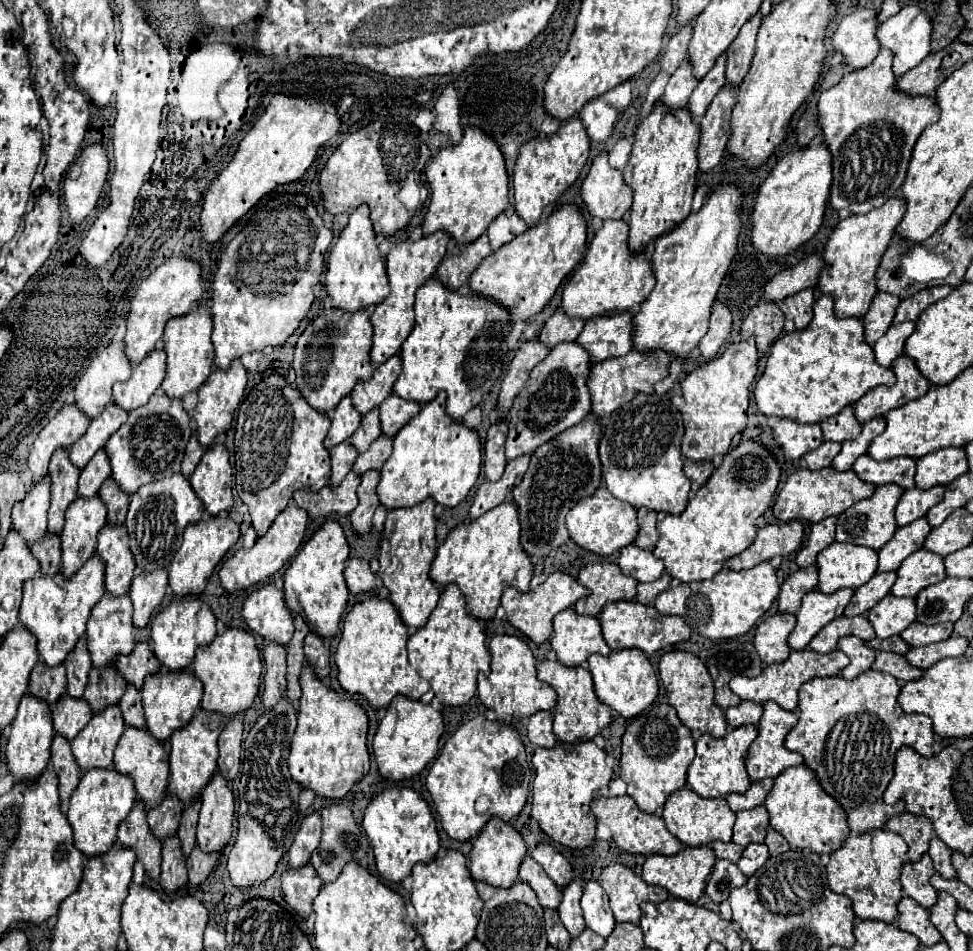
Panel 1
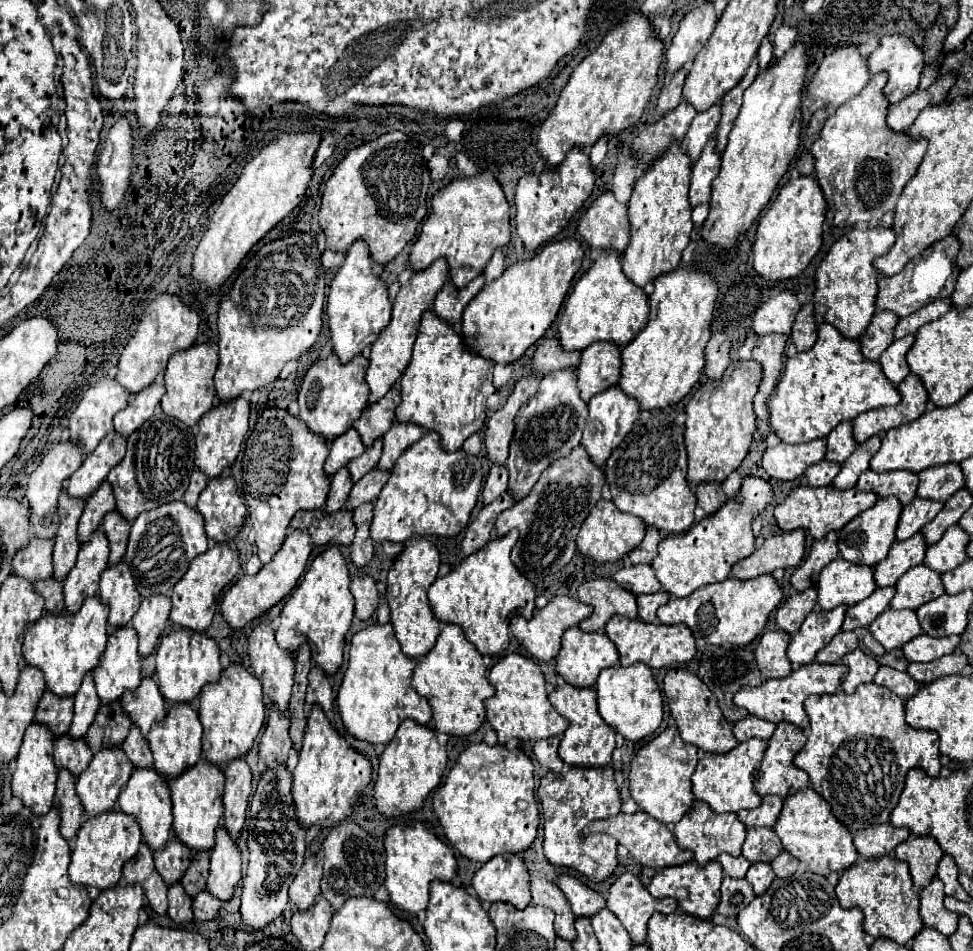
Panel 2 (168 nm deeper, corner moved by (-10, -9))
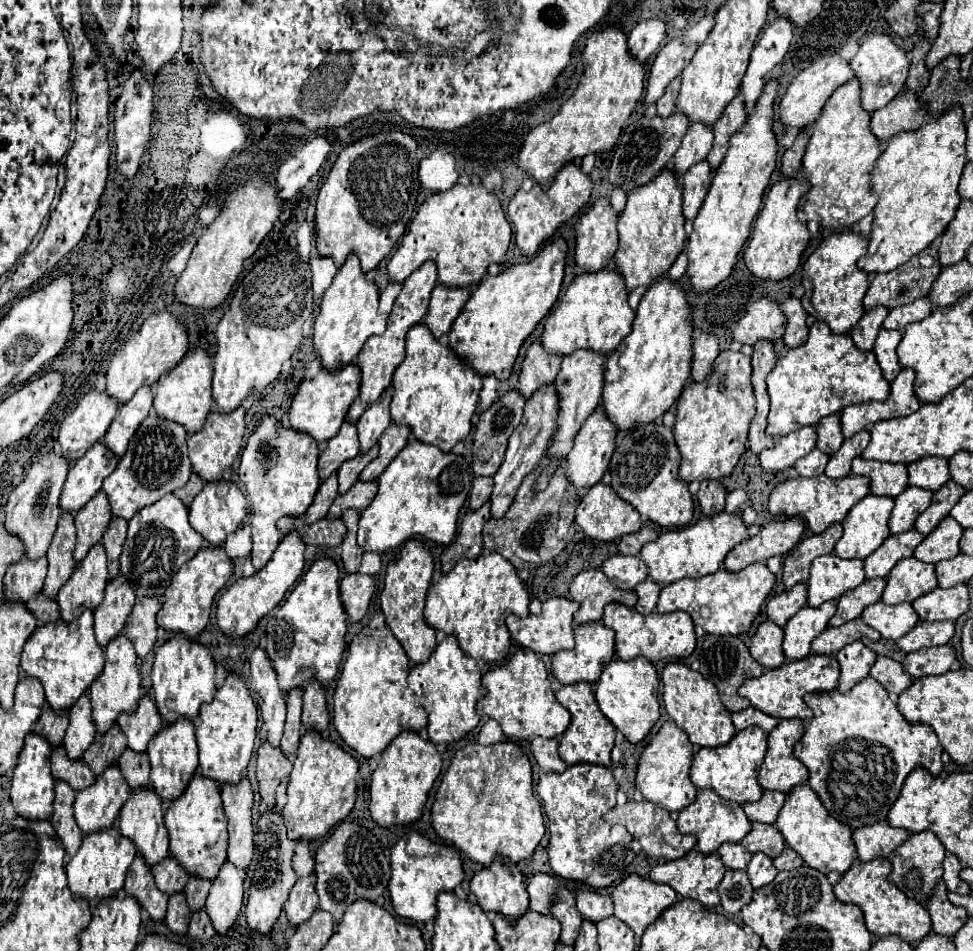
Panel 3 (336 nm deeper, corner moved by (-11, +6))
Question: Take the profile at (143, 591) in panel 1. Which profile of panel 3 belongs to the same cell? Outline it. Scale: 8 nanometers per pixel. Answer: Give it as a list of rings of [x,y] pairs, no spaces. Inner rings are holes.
[[[146,597],[136,601],[126,625],[124,635],[132,641],[138,657],[144,657],[152,651],[156,643],[156,613],[160,611],[162,601],[158,597]]]

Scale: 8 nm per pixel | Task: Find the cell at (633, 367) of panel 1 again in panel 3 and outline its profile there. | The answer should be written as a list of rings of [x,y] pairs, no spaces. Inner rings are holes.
[[[598,405],[588,415],[582,429],[578,431],[574,447],[568,453],[568,461],[566,461],[566,475],[574,483],[574,487],[580,489],[580,495],[584,495],[586,489],[596,485],[600,481],[600,477],[604,475],[604,471],[610,463],[610,457],[614,453],[614,447],[616,447],[616,435],[618,435],[618,429],[612,425],[612,421],[608,421],[608,415],[604,413],[604,407]]]

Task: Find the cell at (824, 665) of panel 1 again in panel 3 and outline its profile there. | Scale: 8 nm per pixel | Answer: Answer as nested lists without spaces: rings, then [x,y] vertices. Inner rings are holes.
[[[810,653],[804,659],[786,661],[782,667],[770,669],[770,671],[766,671],[764,675],[760,675],[756,679],[744,681],[738,689],[738,695],[746,697],[754,707],[758,707],[760,711],[764,711],[772,717],[782,717],[782,719],[798,717],[804,723],[808,723],[812,719],[812,711],[804,703],[802,697],[806,693],[812,693],[812,691],[832,691],[832,689],[836,689],[838,675],[840,675],[840,663],[836,661],[836,657]]]

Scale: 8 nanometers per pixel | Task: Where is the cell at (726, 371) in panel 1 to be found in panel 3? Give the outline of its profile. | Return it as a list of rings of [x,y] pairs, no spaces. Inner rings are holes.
[[[722,351],[714,361],[712,373],[700,381],[684,387],[678,397],[674,439],[682,455],[680,479],[704,481],[730,475],[740,455],[746,449],[748,425],[756,413],[756,401],[752,393],[752,363],[742,351]]]

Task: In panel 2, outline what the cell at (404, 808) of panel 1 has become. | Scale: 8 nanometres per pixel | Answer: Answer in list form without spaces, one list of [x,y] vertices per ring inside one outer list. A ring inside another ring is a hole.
[[[415,822],[411,826],[391,826],[385,836],[385,852],[385,888],[389,892],[389,900],[395,908],[407,914],[419,914],[427,908],[429,884],[433,880],[451,882],[457,874],[457,860],[453,850],[441,842],[433,830],[427,830],[423,822]]]

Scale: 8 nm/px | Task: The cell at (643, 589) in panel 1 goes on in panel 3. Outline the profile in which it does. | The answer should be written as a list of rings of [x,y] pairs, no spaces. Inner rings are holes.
[[[646,579],[642,583],[636,585],[636,593],[638,593],[638,603],[636,603],[636,611],[638,613],[652,613],[654,607],[656,607],[656,601],[658,601],[658,593],[660,593],[662,585],[658,585],[656,581],[652,579]]]

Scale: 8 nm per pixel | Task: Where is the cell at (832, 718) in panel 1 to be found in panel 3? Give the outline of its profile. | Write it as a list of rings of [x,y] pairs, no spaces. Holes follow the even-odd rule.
[[[866,677],[856,683],[848,693],[840,693],[838,689],[828,693],[806,693],[806,705],[812,709],[814,717],[804,733],[804,737],[794,747],[794,757],[800,759],[810,773],[808,785],[818,793],[820,801],[828,809],[828,813],[840,823],[850,825],[852,829],[872,825],[876,821],[886,819],[890,807],[898,799],[902,783],[906,775],[914,767],[924,767],[932,775],[942,771],[942,745],[930,725],[912,725],[904,721],[898,713],[896,703],[890,701],[888,691],[878,683]]]

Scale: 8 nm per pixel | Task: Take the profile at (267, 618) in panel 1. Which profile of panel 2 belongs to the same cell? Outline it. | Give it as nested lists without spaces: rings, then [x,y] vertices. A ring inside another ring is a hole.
[[[259,624],[251,636],[249,636],[249,664],[251,664],[251,674],[255,674],[261,680],[263,694],[269,698],[269,704],[279,710],[281,714],[287,712],[289,708],[289,696],[293,688],[293,674],[295,674],[295,656],[291,652],[279,650],[275,644],[275,632],[271,630],[269,624]]]

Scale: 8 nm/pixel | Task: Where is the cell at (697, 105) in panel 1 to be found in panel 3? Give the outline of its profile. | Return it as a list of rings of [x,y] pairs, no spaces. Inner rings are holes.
[[[690,125],[686,137],[682,139],[680,149],[674,155],[674,171],[676,175],[686,173],[692,165],[696,165],[698,161],[706,159],[710,147],[712,147],[712,129],[708,129],[708,125]]]

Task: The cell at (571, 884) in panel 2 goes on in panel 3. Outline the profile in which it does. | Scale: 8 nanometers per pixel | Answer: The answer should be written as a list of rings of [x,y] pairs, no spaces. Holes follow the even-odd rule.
[[[578,887],[574,891],[574,895],[576,895],[576,905],[584,919],[590,919],[596,923],[596,921],[612,915],[612,899],[598,893],[596,889]]]

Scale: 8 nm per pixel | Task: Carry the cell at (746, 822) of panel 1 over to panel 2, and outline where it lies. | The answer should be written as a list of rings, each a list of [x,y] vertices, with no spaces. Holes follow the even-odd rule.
[[[749,828],[743,858],[749,862],[771,862],[783,852],[783,844],[771,828]]]

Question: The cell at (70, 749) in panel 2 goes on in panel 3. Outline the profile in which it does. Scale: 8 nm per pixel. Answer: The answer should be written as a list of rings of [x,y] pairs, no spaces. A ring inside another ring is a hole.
[[[62,745],[52,749],[52,775],[54,775],[54,779],[68,781],[74,791],[84,789],[84,787],[92,785],[92,781],[94,781],[94,773],[90,771],[88,763],[84,759],[72,761],[66,755],[66,749]]]

